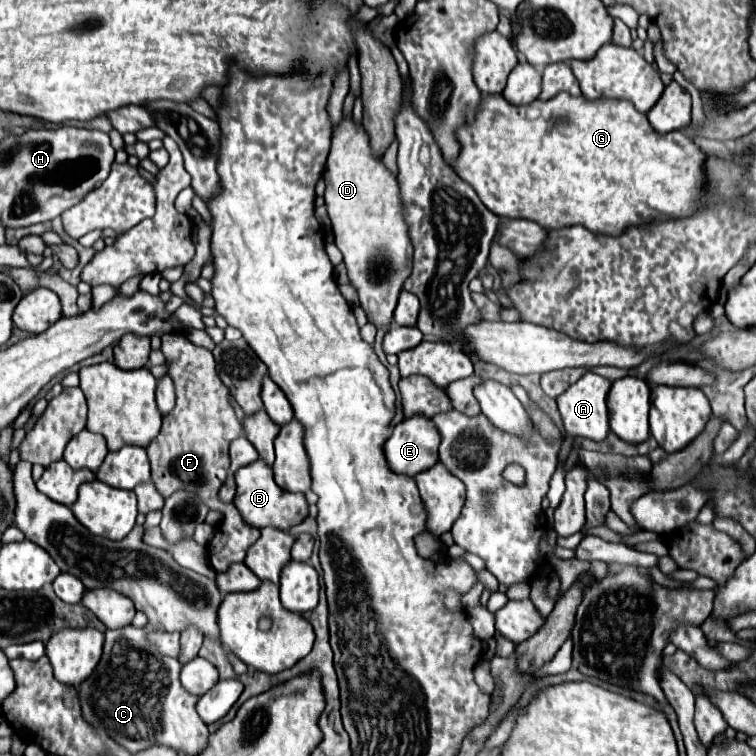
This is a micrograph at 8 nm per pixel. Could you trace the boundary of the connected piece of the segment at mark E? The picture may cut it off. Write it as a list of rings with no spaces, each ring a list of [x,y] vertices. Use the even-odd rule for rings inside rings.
[[[413,416],[393,428],[391,438],[383,444],[387,466],[395,474],[415,476],[439,462],[439,432],[425,416]]]

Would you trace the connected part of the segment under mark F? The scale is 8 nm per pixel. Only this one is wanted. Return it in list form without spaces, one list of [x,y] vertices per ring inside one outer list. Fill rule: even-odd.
[[[179,332],[163,334],[161,340],[167,374],[173,378],[177,390],[177,406],[163,418],[161,434],[147,446],[153,484],[163,498],[185,490],[201,496],[211,510],[223,510],[225,504],[217,498],[217,490],[229,472],[229,444],[243,434],[243,424],[229,404],[227,386],[217,378],[213,354],[193,346]]]

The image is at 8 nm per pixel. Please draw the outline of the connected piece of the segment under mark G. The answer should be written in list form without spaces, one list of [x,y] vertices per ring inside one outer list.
[[[485,94],[477,106],[477,112],[473,116],[471,122],[463,124],[457,128],[457,140],[461,144],[459,154],[455,156],[455,160],[451,162],[455,174],[459,174],[461,180],[465,180],[481,198],[481,202],[495,212],[501,218],[527,218],[537,222],[539,226],[553,230],[553,228],[565,228],[565,226],[573,226],[573,224],[583,224],[585,228],[589,228],[595,234],[615,234],[619,236],[627,226],[639,226],[639,224],[647,224],[655,218],[659,220],[667,220],[667,218],[683,218],[683,216],[691,216],[693,210],[697,210],[701,206],[701,196],[703,192],[703,160],[705,154],[701,152],[701,148],[685,134],[685,132],[669,132],[669,134],[659,134],[651,128],[649,120],[645,114],[637,112],[635,106],[629,100],[607,100],[607,98],[599,98],[599,100],[587,100],[583,96],[573,98],[571,94],[557,94],[555,98],[543,102],[543,100],[533,100],[531,104],[525,106],[515,106],[511,102],[507,102],[501,94]]]

